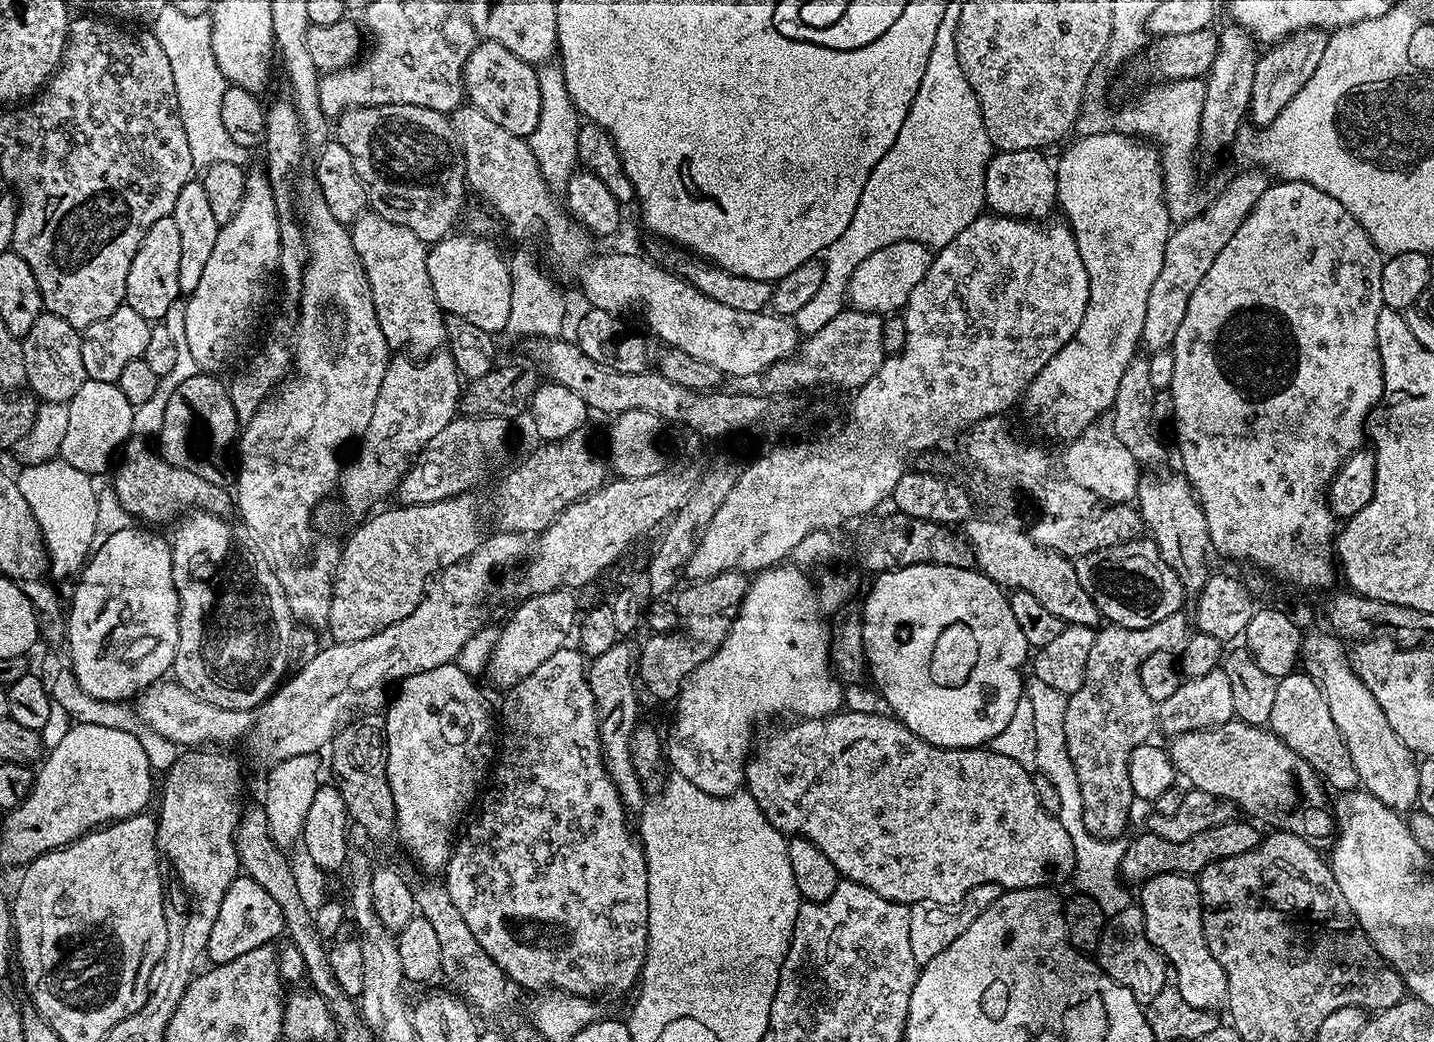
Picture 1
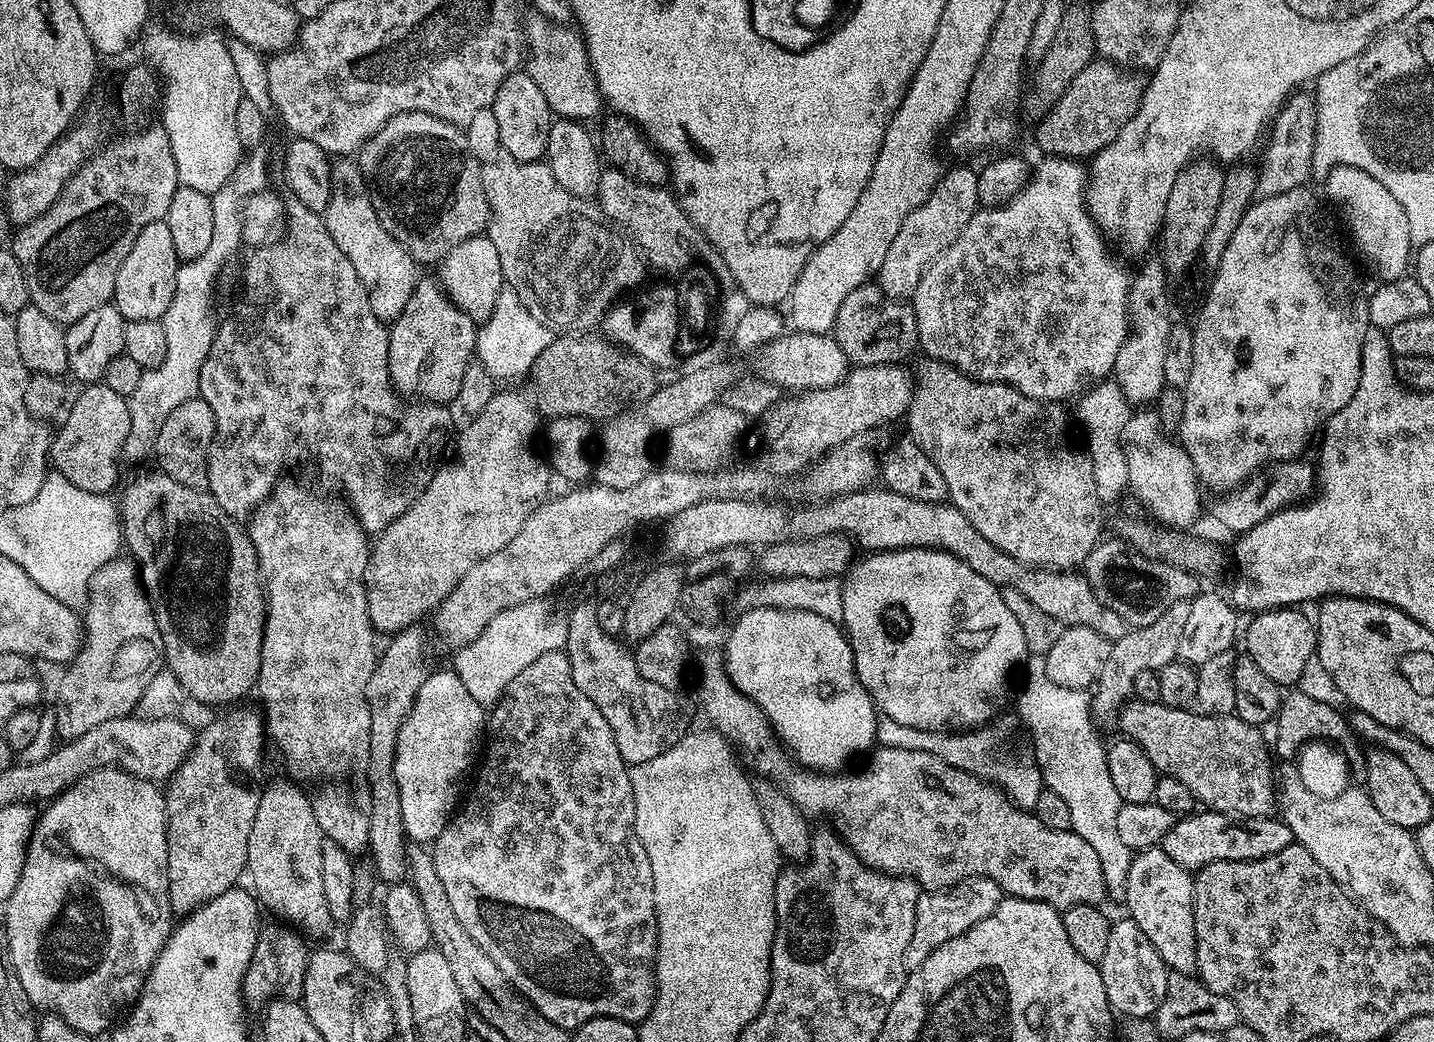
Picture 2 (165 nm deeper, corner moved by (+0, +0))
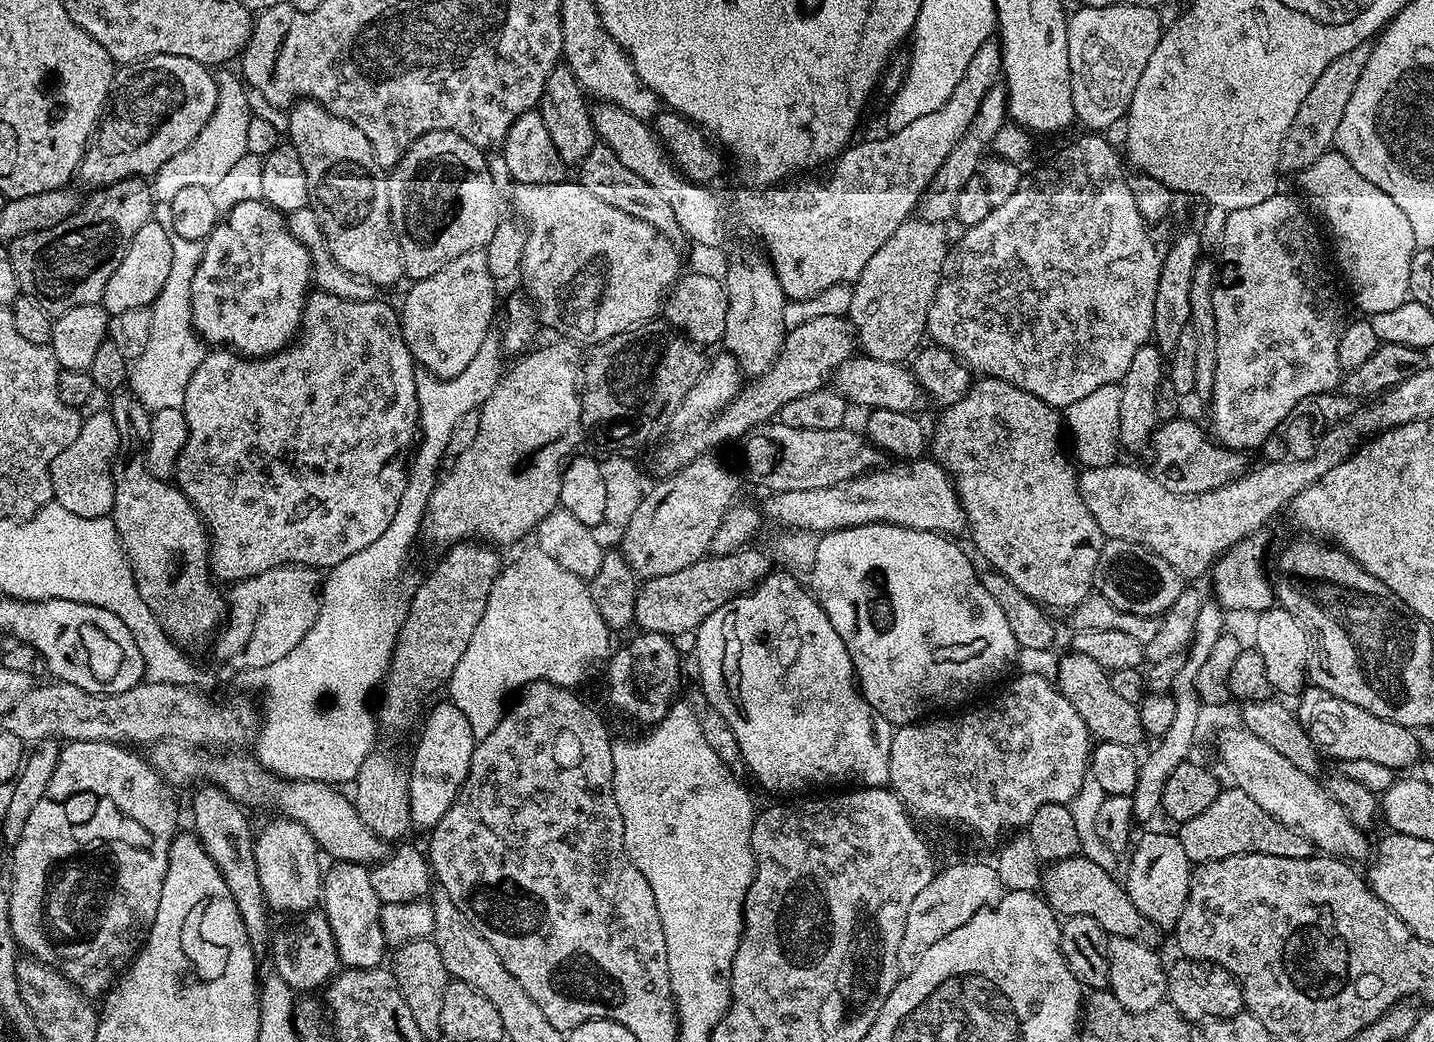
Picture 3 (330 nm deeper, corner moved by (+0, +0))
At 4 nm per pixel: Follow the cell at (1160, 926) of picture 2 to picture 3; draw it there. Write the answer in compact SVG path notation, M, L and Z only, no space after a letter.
M1148 832L1139 840L1140 837L1131 849L1132 861L1128 864L1128 873L1122 876L1124 888L1128 891L1130 902L1138 906L1138 914L1142 914L1161 930L1175 929L1178 918L1182 918L1182 910L1190 894L1194 865L1186 858L1186 850L1182 850L1179 835Z

